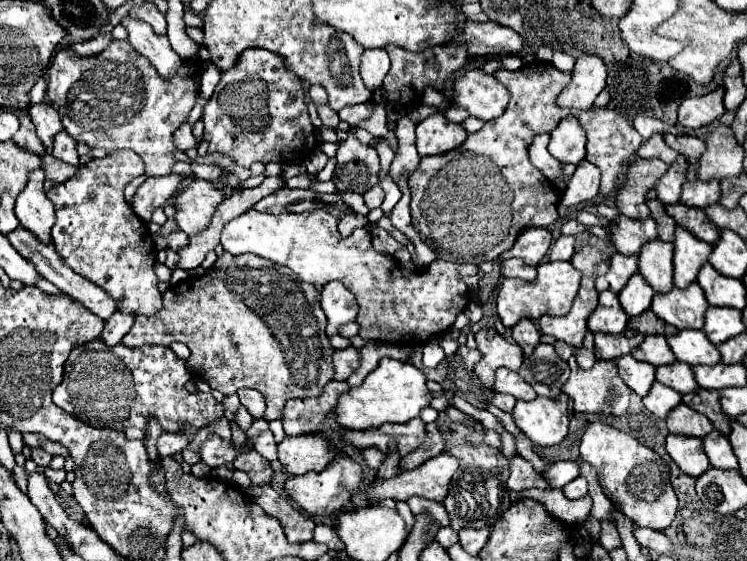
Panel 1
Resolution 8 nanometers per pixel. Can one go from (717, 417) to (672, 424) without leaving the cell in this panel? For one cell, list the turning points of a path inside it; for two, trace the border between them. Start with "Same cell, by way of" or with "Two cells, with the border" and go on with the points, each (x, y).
Two cells, with the border (682, 402), (687, 407), (693, 409), (693, 411), (698, 411), (705, 415), (713, 424), (714, 430)

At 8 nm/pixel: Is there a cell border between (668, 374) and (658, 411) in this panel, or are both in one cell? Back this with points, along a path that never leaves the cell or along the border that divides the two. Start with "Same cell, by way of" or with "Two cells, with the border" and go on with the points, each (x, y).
Two cells, with the border (656, 380), (659, 383), (662, 383), (663, 385), (666, 385), (667, 387), (674, 389), (675, 391), (677, 391), (677, 393), (680, 393), (682, 396)

